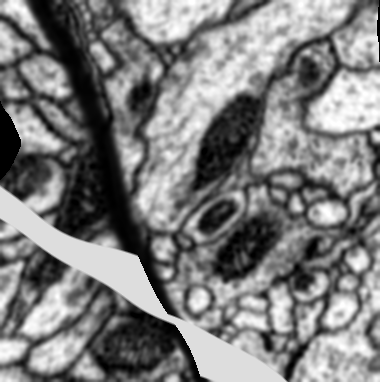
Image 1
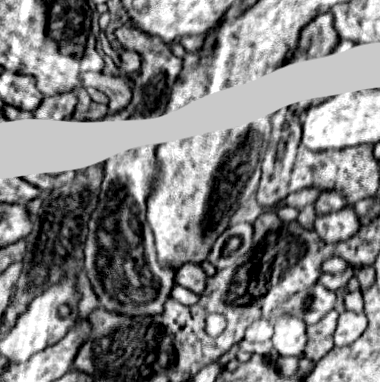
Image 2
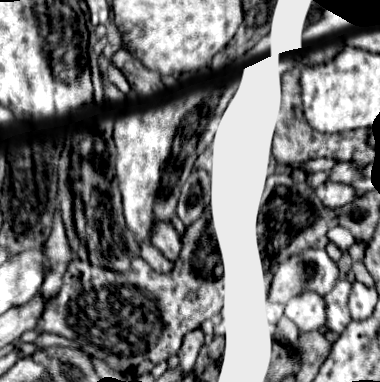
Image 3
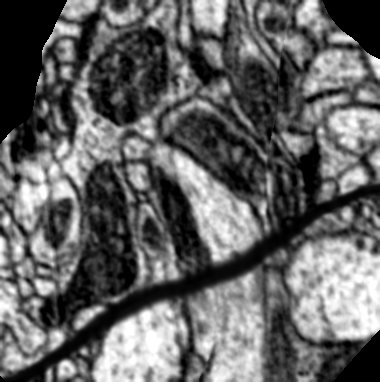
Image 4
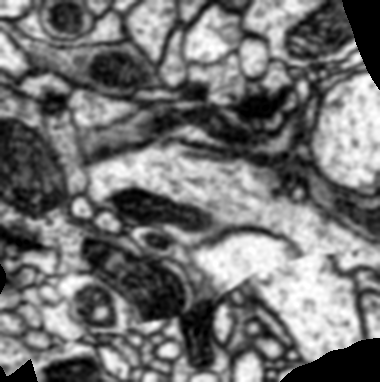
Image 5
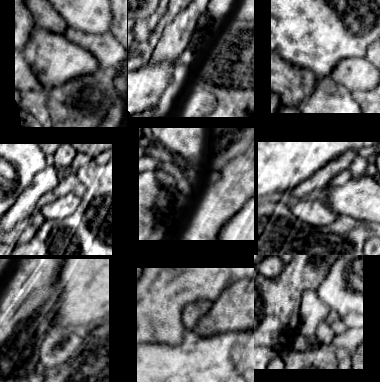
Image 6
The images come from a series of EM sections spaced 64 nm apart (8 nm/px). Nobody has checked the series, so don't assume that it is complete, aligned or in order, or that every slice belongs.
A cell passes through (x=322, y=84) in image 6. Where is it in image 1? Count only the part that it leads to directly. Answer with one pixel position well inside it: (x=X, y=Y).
(x=48, y=77)

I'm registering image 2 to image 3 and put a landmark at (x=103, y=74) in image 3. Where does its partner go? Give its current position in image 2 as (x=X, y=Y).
(x=103, y=46)

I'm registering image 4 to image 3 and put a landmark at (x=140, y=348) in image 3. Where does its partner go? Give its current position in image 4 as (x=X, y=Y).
(x=98, y=72)

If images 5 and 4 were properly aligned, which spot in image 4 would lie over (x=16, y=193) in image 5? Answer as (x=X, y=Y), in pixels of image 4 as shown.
(x=105, y=79)

